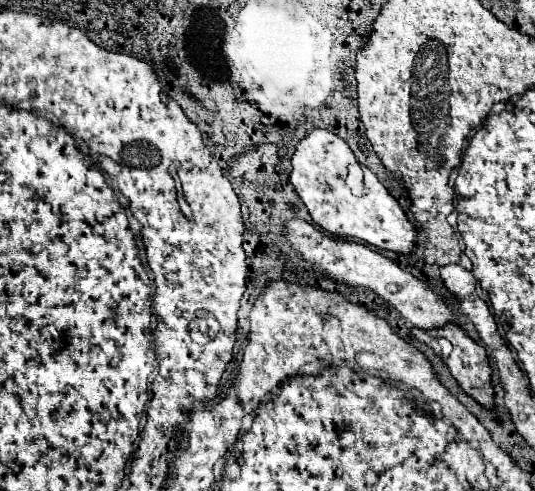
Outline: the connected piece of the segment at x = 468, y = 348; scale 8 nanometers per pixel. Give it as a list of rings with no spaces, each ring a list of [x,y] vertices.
[[[446,325],[440,329],[432,329],[432,331],[422,331],[422,329],[412,329],[412,335],[426,343],[428,347],[432,347],[432,341],[436,337],[444,337],[454,345],[454,351],[450,357],[442,357],[442,361],[446,363],[446,367],[450,369],[452,377],[458,381],[458,385],[466,391],[466,395],[470,395],[474,401],[478,401],[484,409],[494,409],[494,387],[492,387],[492,367],[490,361],[486,357],[484,347],[480,347],[476,341],[472,341],[458,325]]]

